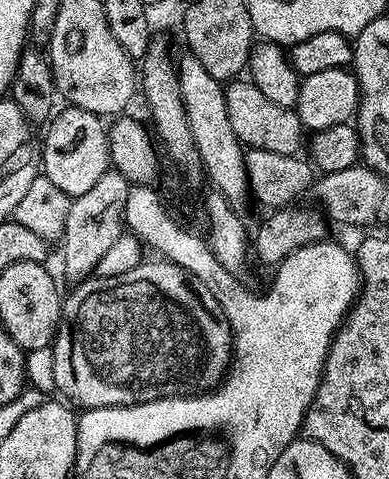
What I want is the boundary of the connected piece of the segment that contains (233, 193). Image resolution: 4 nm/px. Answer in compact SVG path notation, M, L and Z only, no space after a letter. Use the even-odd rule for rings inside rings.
M190 53L178 56L177 70L189 129L193 129L193 141L197 145L200 164L205 171L207 167L207 175L211 178L210 186L221 192L228 203L240 205L239 203L249 199L247 157L237 133L233 133L233 125L229 125L229 109L224 84L218 79L209 77L209 73L205 73L205 68L201 66L201 61L197 61L197 57Z

